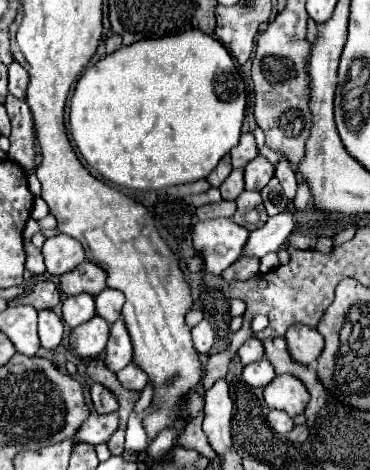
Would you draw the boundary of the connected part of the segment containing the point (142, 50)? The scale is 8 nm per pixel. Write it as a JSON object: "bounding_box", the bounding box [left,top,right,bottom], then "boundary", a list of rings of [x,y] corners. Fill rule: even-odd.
{"bounding_box":[70,30,246,190],"boundary":[[[188,30],[182,34],[174,34],[174,36],[146,38],[146,40],[134,42],[130,46],[122,46],[114,54],[98,60],[94,66],[86,68],[74,88],[72,102],[70,102],[70,134],[72,134],[80,154],[88,162],[88,166],[92,170],[96,170],[98,174],[102,174],[106,180],[110,180],[118,186],[134,188],[134,190],[160,190],[166,186],[186,184],[186,182],[196,182],[200,178],[206,178],[216,168],[218,160],[238,144],[240,126],[244,120],[244,108],[246,108],[244,82],[238,74],[238,68],[236,68],[232,56],[228,54],[228,50],[218,40],[214,40],[210,34],[204,34],[200,30]]]}

